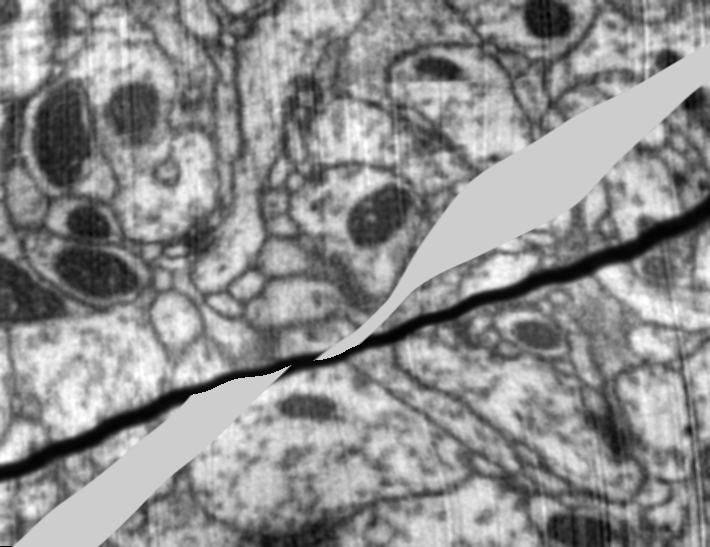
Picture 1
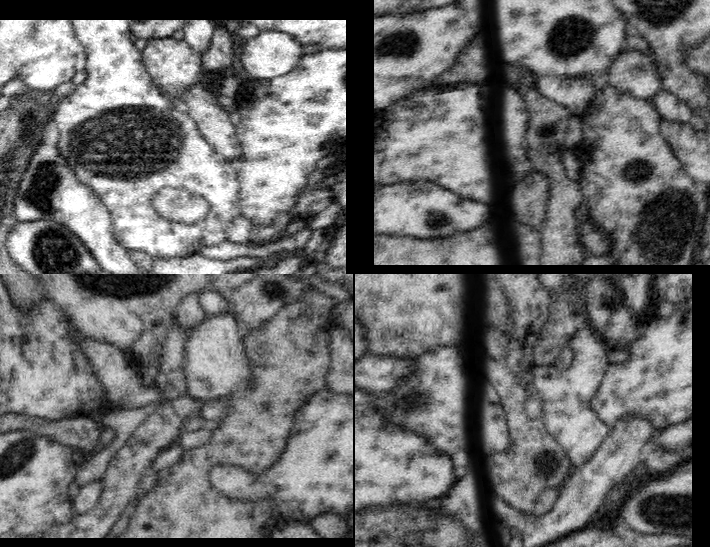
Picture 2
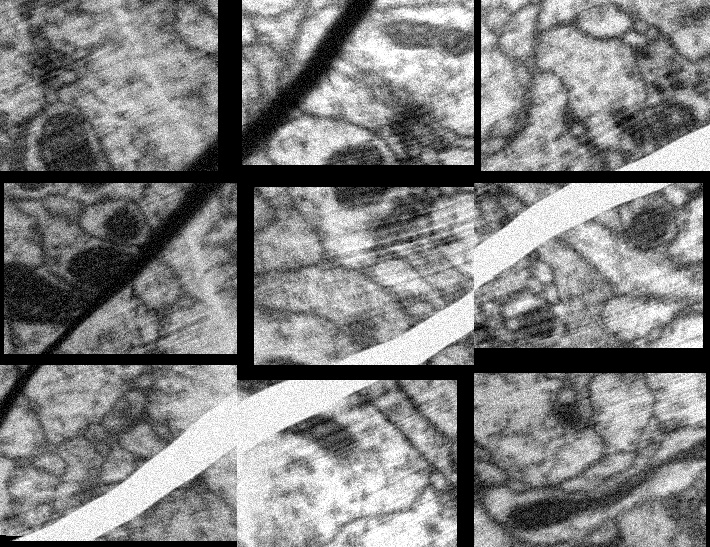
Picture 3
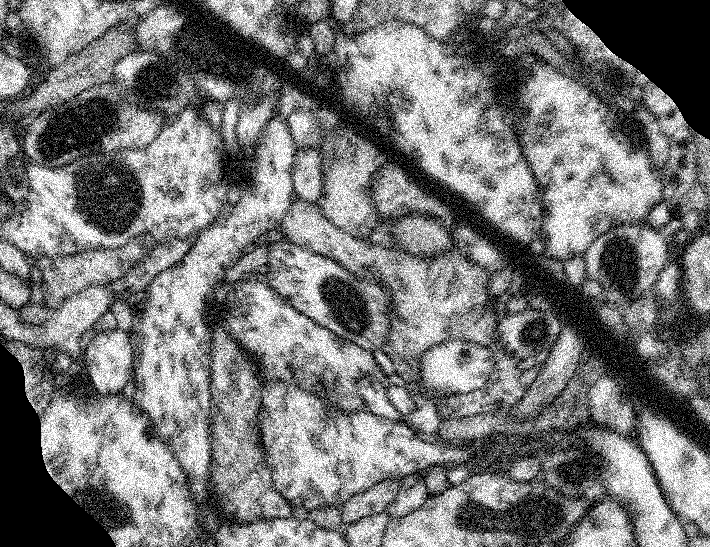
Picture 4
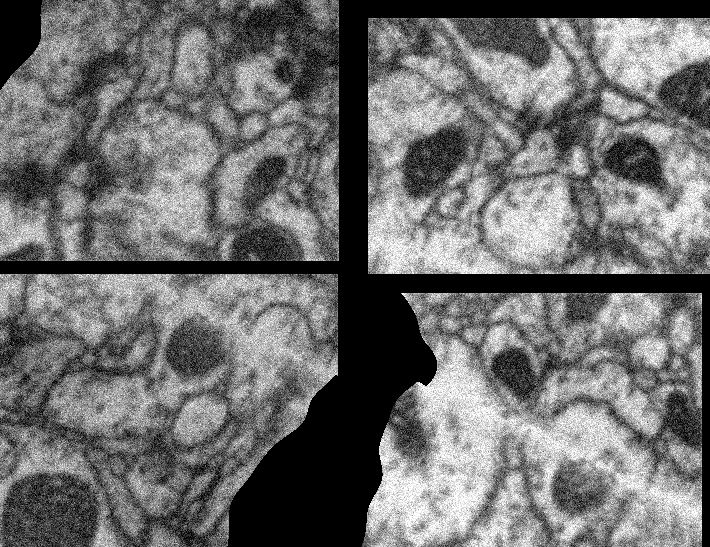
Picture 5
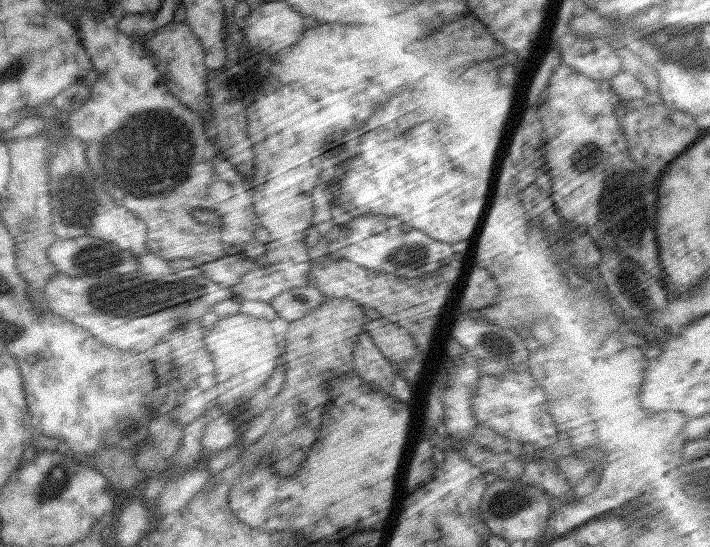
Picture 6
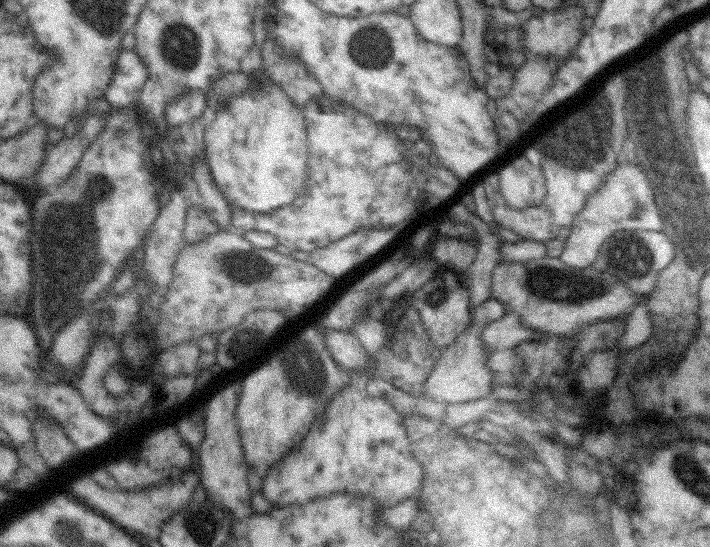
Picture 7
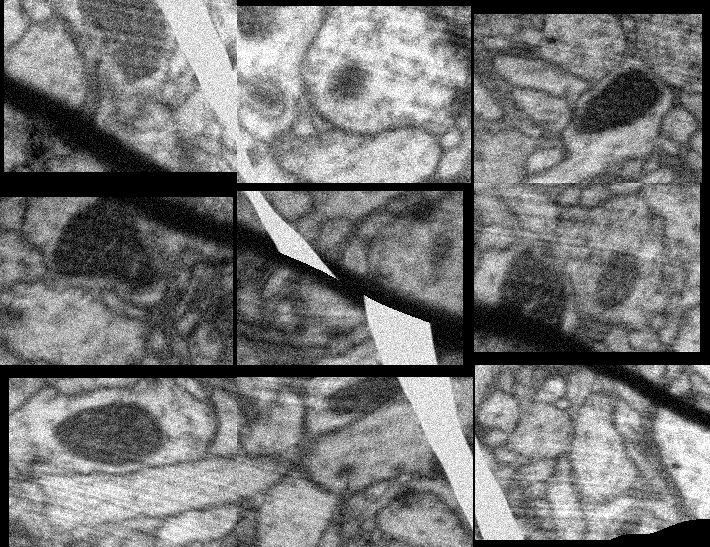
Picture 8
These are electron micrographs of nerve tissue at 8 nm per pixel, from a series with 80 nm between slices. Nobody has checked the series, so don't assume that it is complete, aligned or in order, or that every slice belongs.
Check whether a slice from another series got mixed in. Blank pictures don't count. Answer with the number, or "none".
8

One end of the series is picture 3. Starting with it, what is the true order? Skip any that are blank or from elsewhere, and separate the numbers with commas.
3, 1, 4, 6, 2, 7, 5

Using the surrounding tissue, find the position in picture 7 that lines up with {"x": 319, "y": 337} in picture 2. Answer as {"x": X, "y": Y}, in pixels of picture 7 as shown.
{"x": 387, "y": 330}

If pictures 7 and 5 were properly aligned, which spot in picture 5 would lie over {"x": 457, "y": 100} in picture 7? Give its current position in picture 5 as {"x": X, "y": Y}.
{"x": 120, "y": 413}

